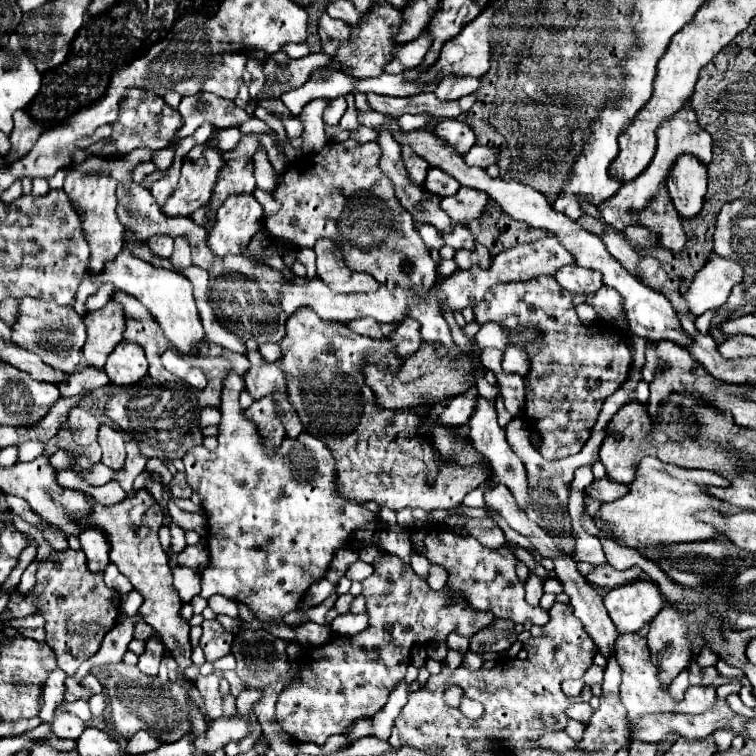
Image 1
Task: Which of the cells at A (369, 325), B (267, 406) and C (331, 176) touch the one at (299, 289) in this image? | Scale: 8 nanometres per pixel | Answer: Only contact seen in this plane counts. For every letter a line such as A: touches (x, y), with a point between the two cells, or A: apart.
A: touches (373, 319)
B: apart
C: touches (396, 286)

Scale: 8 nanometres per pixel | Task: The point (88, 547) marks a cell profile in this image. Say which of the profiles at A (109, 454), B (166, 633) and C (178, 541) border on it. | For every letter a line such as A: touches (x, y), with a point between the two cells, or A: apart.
A: apart
B: touches (104, 536)
C: apart

